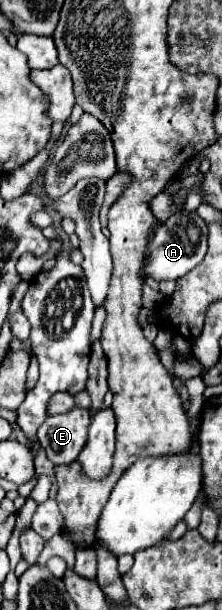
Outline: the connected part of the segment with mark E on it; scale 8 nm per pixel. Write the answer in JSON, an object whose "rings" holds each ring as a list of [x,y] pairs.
{"rings":[[[74,406],[66,414],[56,414],[44,420],[38,428],[38,442],[54,464],[70,464],[78,458],[86,444],[90,412]]]}

